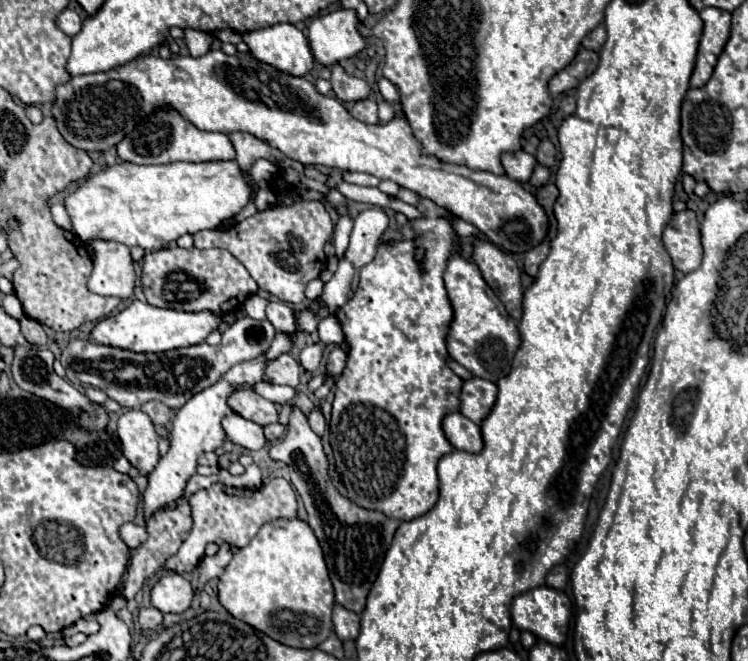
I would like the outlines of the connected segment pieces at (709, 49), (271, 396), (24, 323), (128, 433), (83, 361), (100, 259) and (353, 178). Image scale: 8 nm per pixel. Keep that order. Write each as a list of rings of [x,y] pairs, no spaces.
[[[704,8],[700,12],[700,18],[704,20],[704,34],[702,34],[700,48],[698,48],[696,68],[690,78],[692,88],[702,88],[708,82],[708,78],[712,76],[718,56],[730,38],[732,14],[722,12],[718,8]]]
[[[262,380],[262,384],[254,384],[254,392],[258,392],[262,398],[266,398],[278,406],[292,404],[292,398],[296,394],[296,390],[290,386],[276,386],[276,384],[264,382],[264,380]]]
[[[24,316],[20,320],[20,326],[22,326],[22,334],[24,338],[34,344],[34,346],[44,346],[46,344],[46,332],[44,332],[44,326],[36,320],[30,320],[28,316]]]
[[[128,410],[118,418],[118,438],[122,444],[122,454],[128,462],[148,476],[160,456],[158,456],[158,434],[152,420],[142,410]]]
[[[244,316],[236,320],[222,332],[222,342],[218,346],[196,344],[188,348],[176,348],[170,352],[126,352],[122,348],[110,348],[104,344],[94,344],[92,340],[72,338],[66,348],[62,348],[60,362],[66,368],[66,376],[72,384],[84,384],[100,388],[108,398],[116,400],[122,408],[140,408],[144,402],[158,400],[168,408],[182,408],[190,396],[202,392],[210,384],[216,384],[234,364],[242,360],[254,360],[258,352],[270,348],[276,330],[268,320],[252,320]]]
[[[92,240],[88,244],[94,246],[94,272],[88,280],[90,292],[100,294],[100,296],[116,296],[120,300],[130,298],[134,290],[134,280],[136,280],[134,262],[130,258],[130,248],[118,242],[108,242],[108,240]]]
[[[346,172],[344,180],[352,182],[352,184],[358,184],[358,186],[378,186],[380,184],[380,180],[376,176],[360,174],[360,172]]]

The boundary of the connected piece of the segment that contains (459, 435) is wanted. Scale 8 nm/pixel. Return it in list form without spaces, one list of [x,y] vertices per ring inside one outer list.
[[[460,412],[444,418],[444,434],[456,450],[464,450],[470,454],[482,452],[482,432],[478,424],[474,424]]]

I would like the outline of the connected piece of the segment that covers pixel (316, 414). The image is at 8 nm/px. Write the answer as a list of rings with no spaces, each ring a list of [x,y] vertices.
[[[318,408],[312,410],[312,414],[308,416],[308,422],[310,422],[310,428],[312,428],[318,436],[322,436],[322,432],[326,430],[326,420],[324,420],[324,416],[322,416],[322,412],[320,412]]]

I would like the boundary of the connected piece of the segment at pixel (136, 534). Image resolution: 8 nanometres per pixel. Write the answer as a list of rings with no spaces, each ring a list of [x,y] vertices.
[[[128,522],[128,524],[124,524],[124,526],[120,528],[120,536],[122,536],[122,540],[128,544],[128,548],[138,548],[140,544],[146,542],[148,532],[146,532],[144,526],[138,526],[138,524]]]

